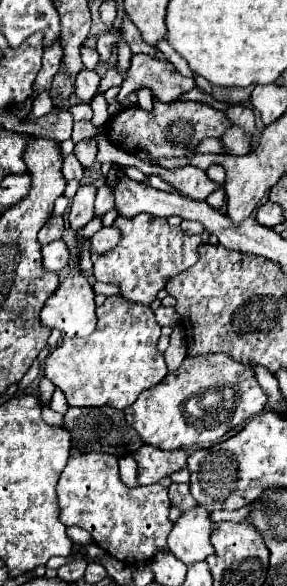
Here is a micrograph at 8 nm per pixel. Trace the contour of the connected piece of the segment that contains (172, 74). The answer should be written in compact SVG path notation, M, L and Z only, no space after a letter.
M133 55L131 69L127 73L127 81L121 85L119 103L131 93L139 89L151 89L153 99L161 103L173 103L183 93L195 87L193 77L183 77L169 61L155 59L149 55Z

